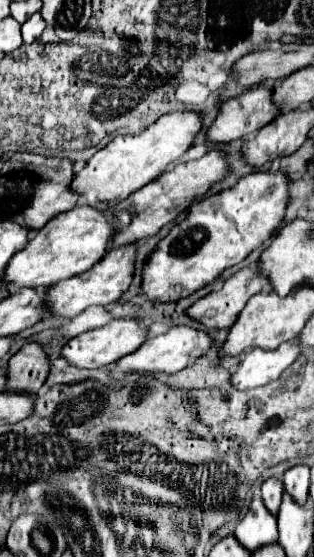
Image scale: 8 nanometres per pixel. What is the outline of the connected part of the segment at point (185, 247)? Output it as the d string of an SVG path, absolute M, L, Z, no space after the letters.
M256 171L246 177L242 177L234 187L224 189L222 193L210 195L202 199L200 203L194 203L190 207L188 217L180 223L174 225L168 237L164 237L156 251L148 257L144 271L142 271L142 293L146 293L148 299L152 301L178 301L182 297L192 295L200 287L212 283L226 267L232 267L246 259L254 249L258 249L264 241L268 241L278 227L284 221L284 211L288 207L288 185L290 177L284 171Z

